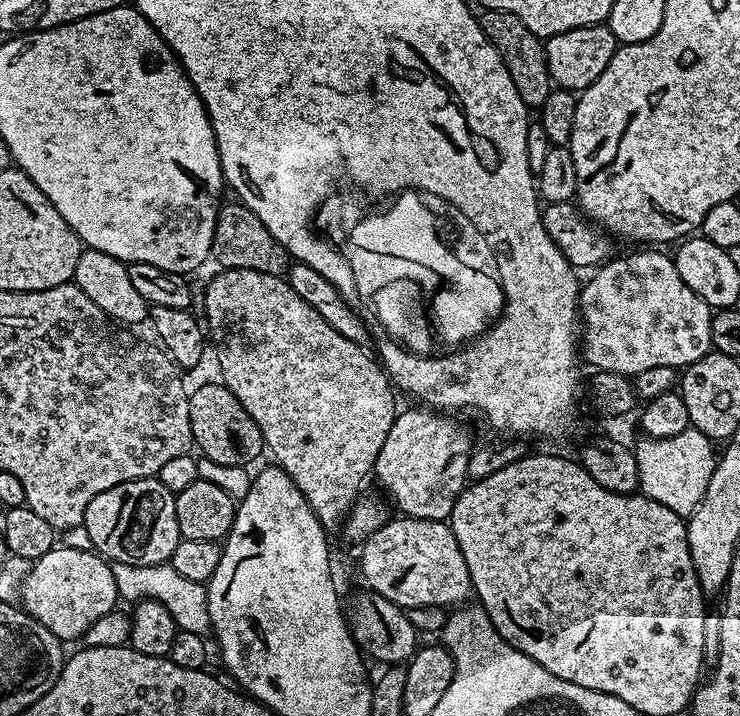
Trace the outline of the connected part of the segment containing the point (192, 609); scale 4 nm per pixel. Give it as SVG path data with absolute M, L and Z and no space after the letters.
M115 563L113 572L116 593L123 601L126 599L130 604L144 599L161 601L169 610L171 617L174 618L179 631L205 635L211 629L207 587L204 584L183 578L182 574L178 574L169 563L152 566Z

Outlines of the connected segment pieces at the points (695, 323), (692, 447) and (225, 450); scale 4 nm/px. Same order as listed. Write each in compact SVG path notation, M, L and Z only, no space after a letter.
M644 250L648 252L632 252L629 256L617 255L615 258L599 265L591 273L592 276L588 280L588 285L581 287L578 292L578 307L580 309L579 323L582 325L582 360L585 365L593 364L592 368L599 371L610 371L614 374L620 374L633 378L640 371L653 369L656 366L672 367L677 370L683 370L688 365L698 362L700 358L708 352L713 351L712 339L710 338L710 322L712 321L713 309L709 308L706 301L698 298L698 294L694 294L694 290L690 290L690 286L686 286L686 282L682 282L682 278L676 269L676 261L671 255L668 256L664 250Z
M691 426L682 430L682 434L674 434L665 440L640 438L634 444L640 479L639 491L654 502L674 510L679 516L691 516L702 494L706 494L706 486L716 469L718 452L712 448L715 448L713 441Z
M210 382L195 388L189 393L188 405L190 406L191 432L195 447L200 448L200 453L205 459L212 461L217 465L224 467L248 466L262 452L265 451L266 445L262 438L261 428L246 413L245 407L234 397L233 392L225 387L222 382Z

